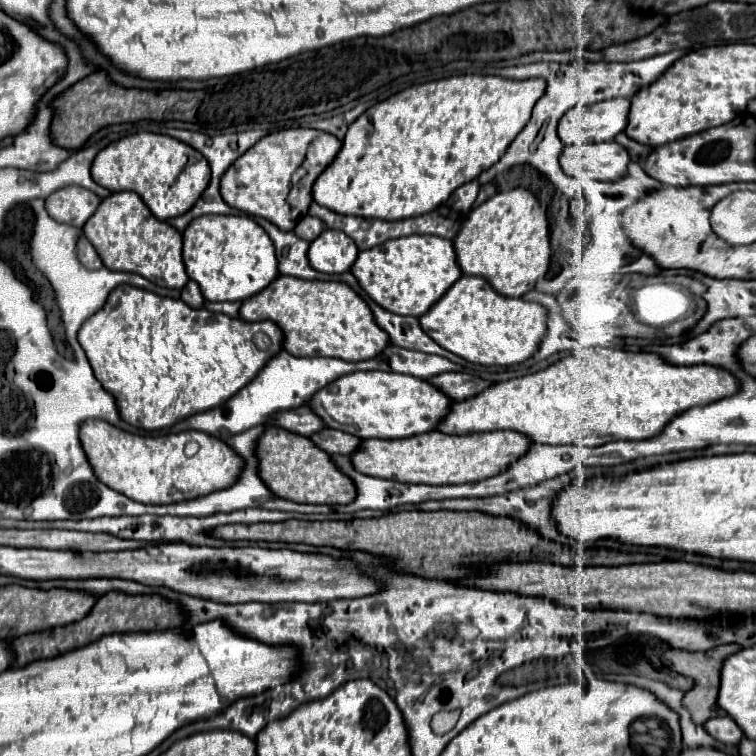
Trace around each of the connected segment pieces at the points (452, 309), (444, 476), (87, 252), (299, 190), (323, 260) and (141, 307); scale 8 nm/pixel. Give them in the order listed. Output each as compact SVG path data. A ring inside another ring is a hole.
M459 277L457 283L449 287L449 291L433 305L431 311L419 317L421 329L443 349L451 351L467 359L469 363L479 365L515 365L523 363L537 351L537 343L541 343L541 335L545 335L545 309L535 303L525 303L523 299L511 299L499 295L485 279L481 277Z
M427 431L405 439L367 439L351 453L355 471L369 477L381 477L401 483L427 483L427 485L455 485L473 483L493 477L519 459L529 447L529 439L513 431L491 431L471 435L445 435Z
M81 235L79 241L77 241L77 259L79 259L81 265L85 265L87 269L101 269L101 267L103 267L97 251L95 251L93 245L85 239L85 235Z
M297 127L269 133L229 165L221 177L221 197L227 205L249 215L265 217L283 231L289 231L297 225L297 219L307 213L313 201L313 183L335 159L339 149L341 141L337 137L317 129Z
M325 229L311 241L307 251L309 265L321 273L345 273L351 269L357 255L359 251L353 239L337 229Z
M119 285L109 293L109 299L101 311L91 315L81 325L77 339L93 367L95 379L115 397L119 417L129 425L155 431L225 403L243 385L247 385L273 355L281 351L283 333L277 325L273 325L273 321L247 323L223 313L191 309L181 299L159 297L139 287ZM257 333L265 333L271 341L265 351L259 349L253 341Z

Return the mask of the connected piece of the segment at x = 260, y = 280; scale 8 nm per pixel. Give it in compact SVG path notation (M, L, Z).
M201 215L197 219L193 219L187 229L183 231L183 263L185 263L185 271L189 275L189 279L197 281L201 287L201 293L207 301L243 301L249 299L253 295L257 295L259 291L263 291L277 275L277 257L273 255L273 243L269 243L269 235L265 235L265 231L261 231L261 227L257 227L257 223L249 217L237 217L237 215Z

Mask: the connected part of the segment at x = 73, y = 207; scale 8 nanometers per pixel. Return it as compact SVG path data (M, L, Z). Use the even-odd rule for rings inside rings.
M71 185L53 191L53 195L45 199L45 209L59 223L83 227L85 221L95 213L99 203L101 199L93 191Z

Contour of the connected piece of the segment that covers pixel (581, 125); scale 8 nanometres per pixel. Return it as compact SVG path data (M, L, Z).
M617 97L593 105L575 105L559 119L557 135L563 145L609 141L625 129L629 99Z

